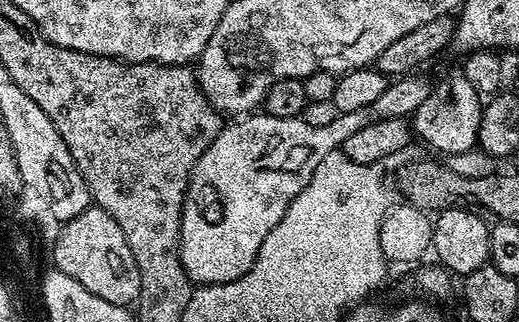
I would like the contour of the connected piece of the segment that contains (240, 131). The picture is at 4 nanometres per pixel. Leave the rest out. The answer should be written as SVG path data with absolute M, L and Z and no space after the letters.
M407 74L393 82L387 83L384 94L374 99L371 104L361 110L339 112L336 119L328 122L328 126L308 126L301 118L276 118L265 114L246 114L235 124L227 123L222 132L200 154L196 166L190 175L190 185L186 188L186 197L182 203L182 229L178 239L178 257L186 271L186 277L195 285L223 284L232 282L248 270L256 262L256 254L260 246L264 246L264 238L272 234L272 230L284 218L288 206L308 186L316 166L324 162L326 155L341 149L342 144L356 130L364 130L364 126L372 126L372 122L380 122L388 118L410 118L424 102L428 91L428 83L422 74Z

